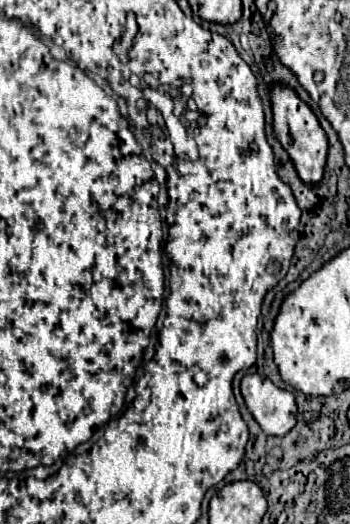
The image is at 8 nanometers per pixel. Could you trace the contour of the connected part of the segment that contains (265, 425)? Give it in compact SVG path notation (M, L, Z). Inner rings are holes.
M245 374L241 394L261 430L269 436L285 436L297 422L295 396L277 388L261 374Z

